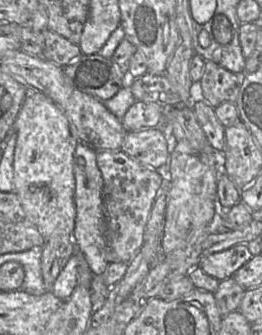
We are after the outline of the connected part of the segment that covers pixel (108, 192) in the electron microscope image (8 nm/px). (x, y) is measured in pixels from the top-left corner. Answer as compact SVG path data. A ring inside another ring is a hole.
M121 150L97 151L96 161L103 178L106 261L128 264L144 243L145 227L163 178L157 170L139 164Z

